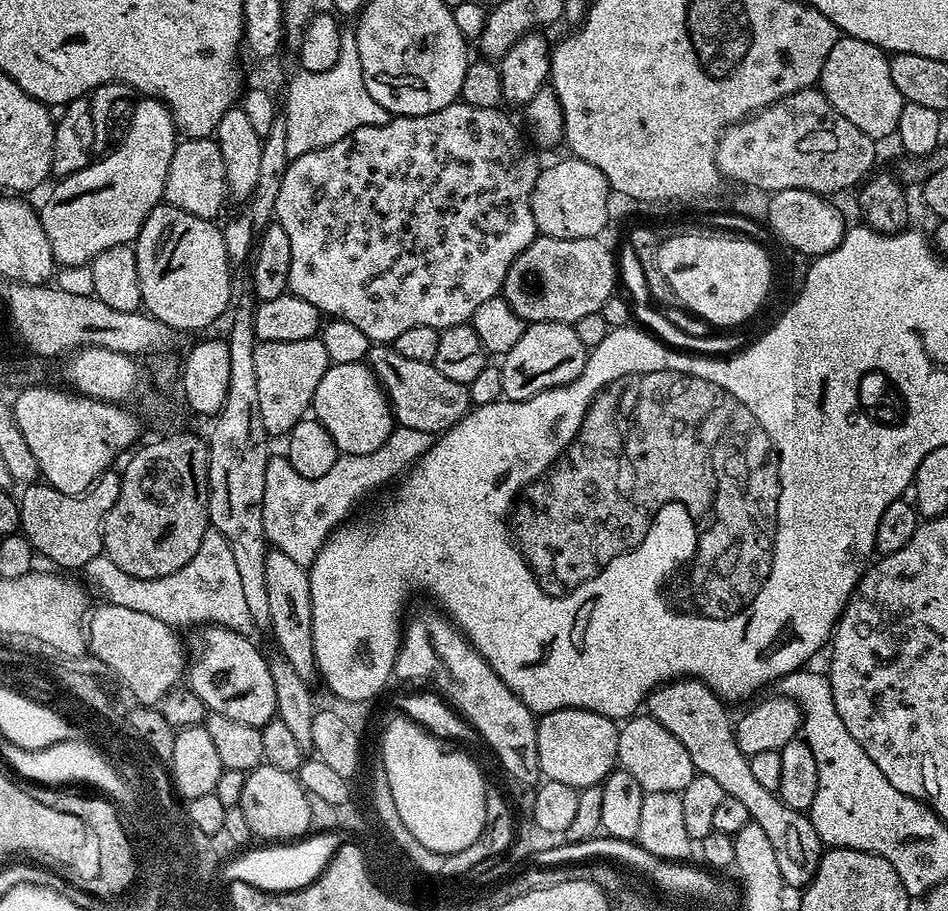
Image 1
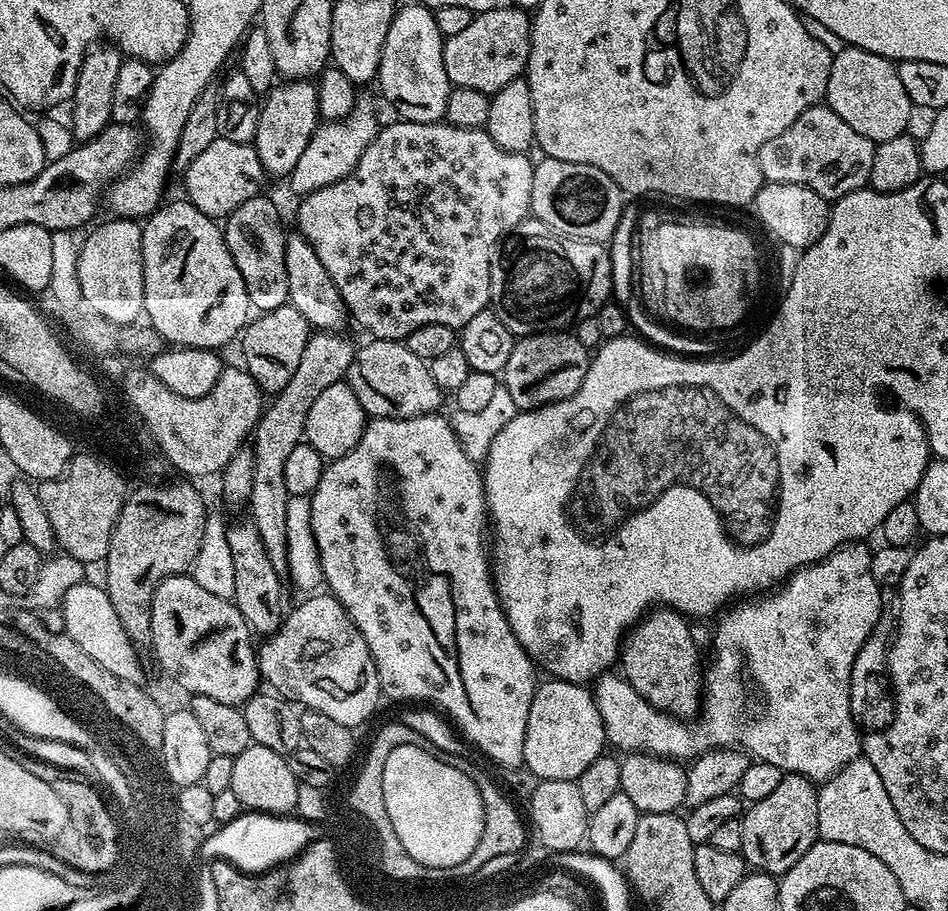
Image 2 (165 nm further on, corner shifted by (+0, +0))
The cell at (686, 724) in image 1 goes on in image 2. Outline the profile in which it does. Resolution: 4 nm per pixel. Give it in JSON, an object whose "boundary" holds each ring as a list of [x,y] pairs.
{"boundary":[[[667,606],[657,607],[625,635],[618,653],[618,668],[628,685],[642,694],[650,706],[677,718],[695,717],[702,707],[704,691],[700,648],[687,623],[681,613]]]}

